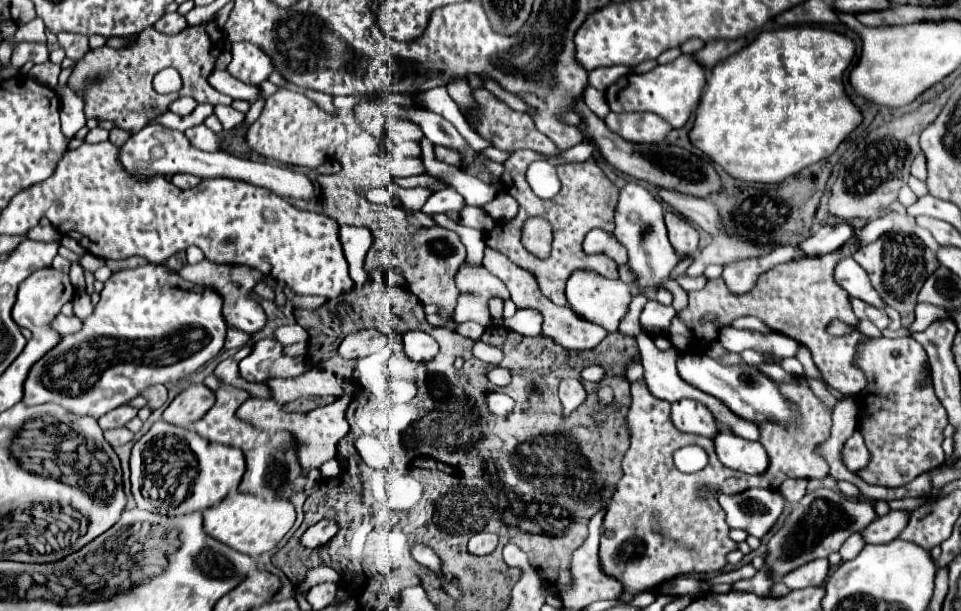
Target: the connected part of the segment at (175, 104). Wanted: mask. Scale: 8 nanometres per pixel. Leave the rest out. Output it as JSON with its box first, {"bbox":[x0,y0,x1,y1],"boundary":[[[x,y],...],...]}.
{"bbox":[168,97,198,115],"boundary":[[[178,97],[176,101],[172,101],[172,103],[168,105],[168,111],[176,113],[176,115],[190,115],[196,105],[198,105],[198,103],[192,101],[192,97]]]}

